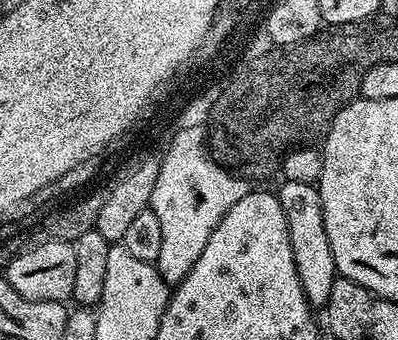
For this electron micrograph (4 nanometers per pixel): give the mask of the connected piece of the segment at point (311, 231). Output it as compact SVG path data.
M284 183L278 186L276 193L286 213L296 268L306 298L310 301L311 307L325 307L328 292L332 292L336 271L332 248L328 244L328 232L324 232L324 212L317 185Z

